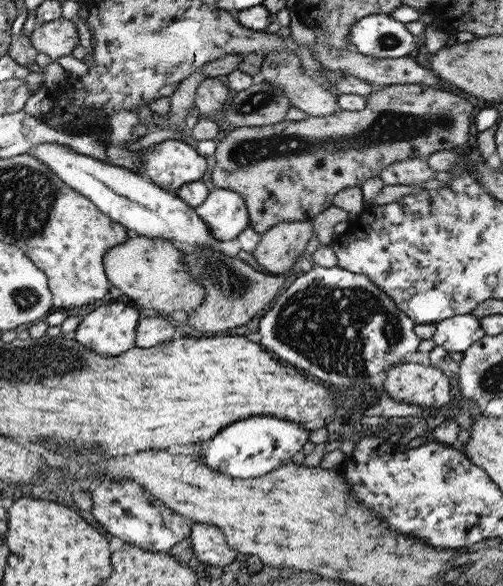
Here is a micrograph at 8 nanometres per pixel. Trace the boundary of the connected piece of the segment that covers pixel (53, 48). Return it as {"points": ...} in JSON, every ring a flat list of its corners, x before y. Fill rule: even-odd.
{"points":[[62,17,35,25,28,38,38,53,45,53,50,61,69,55,78,42,73,22]]}

